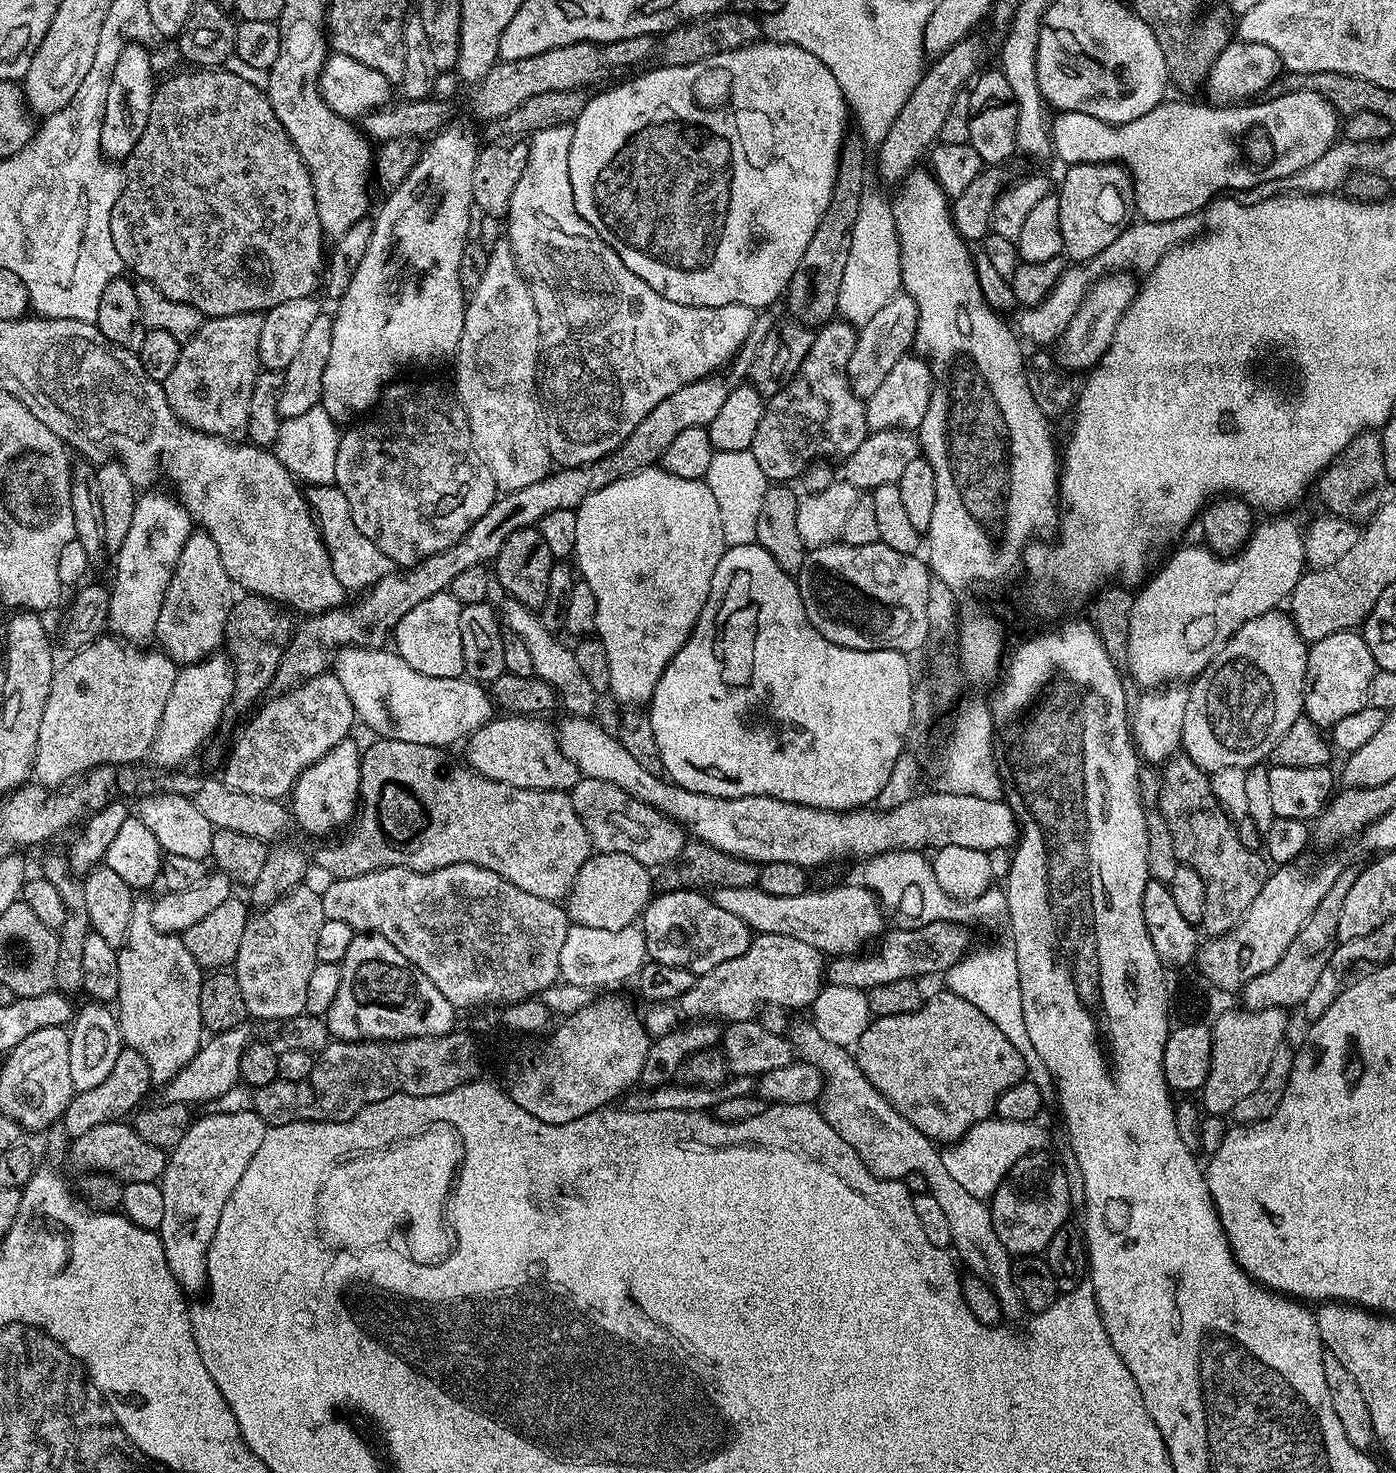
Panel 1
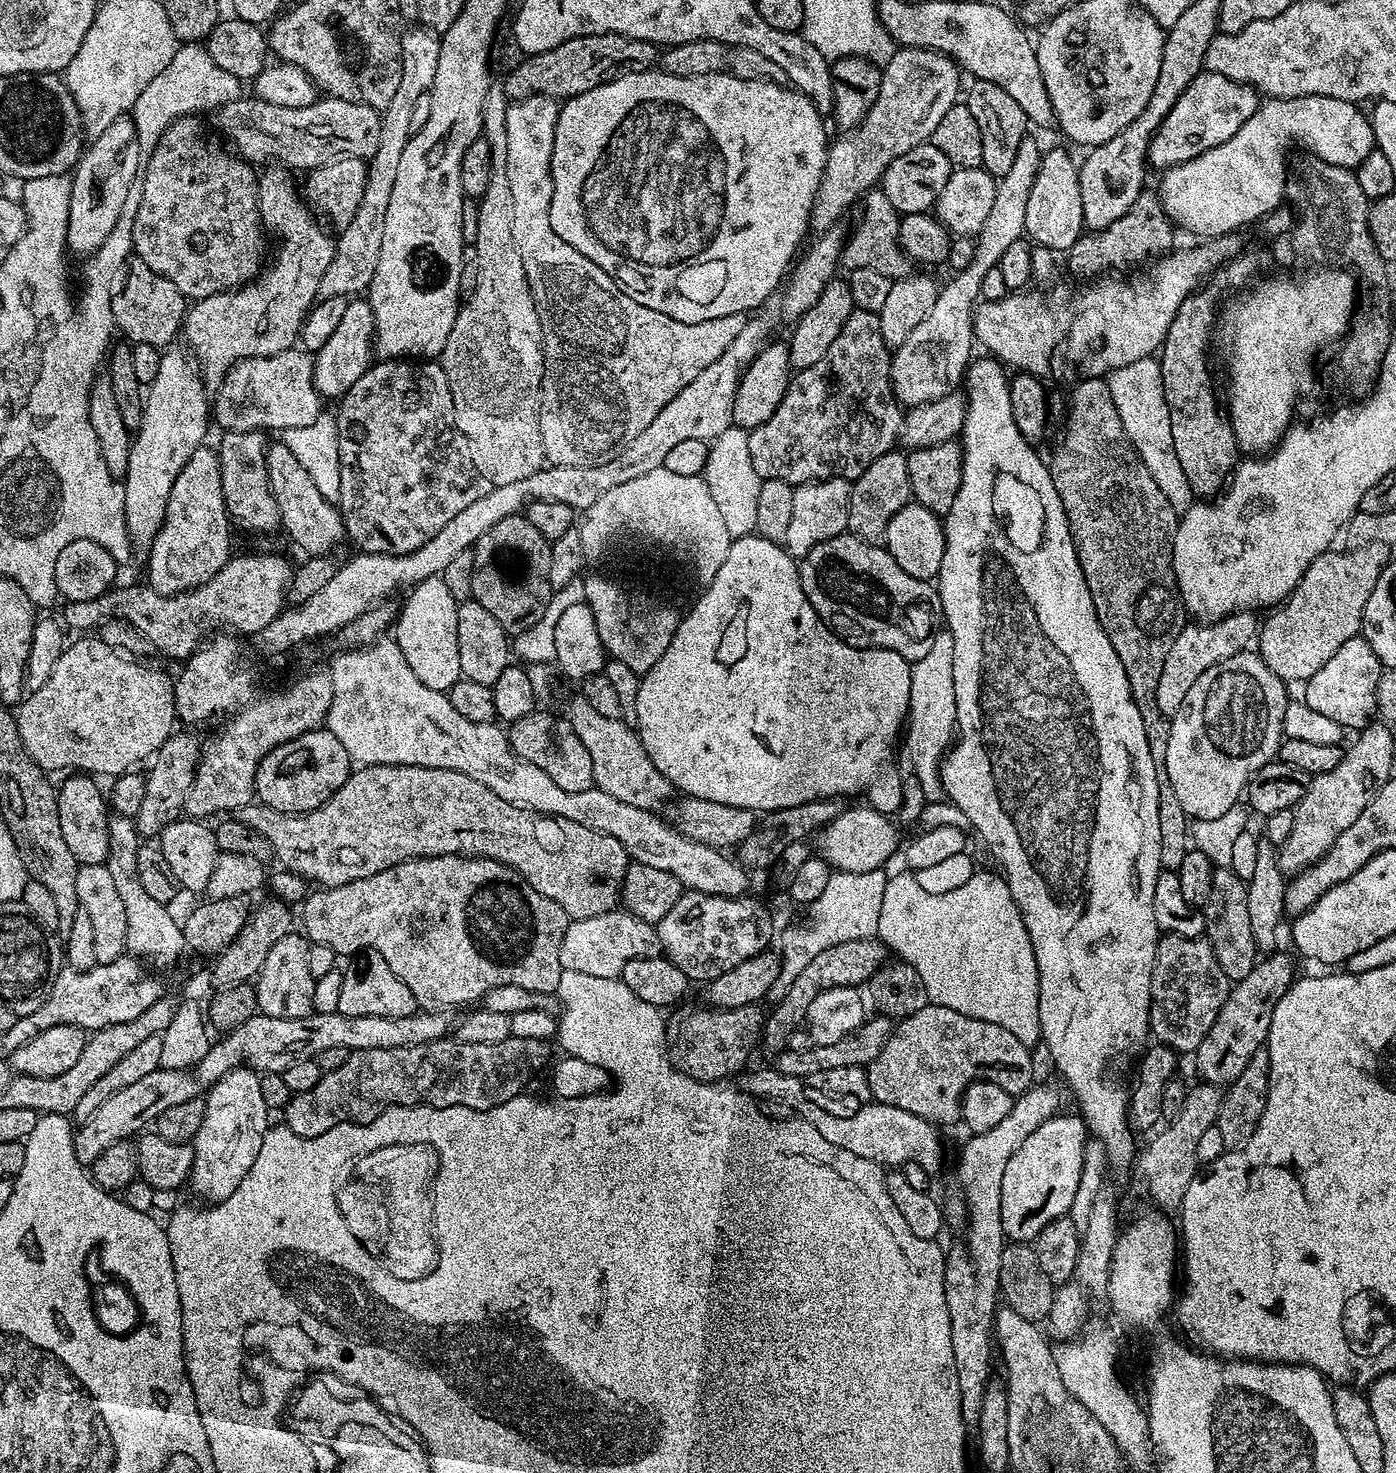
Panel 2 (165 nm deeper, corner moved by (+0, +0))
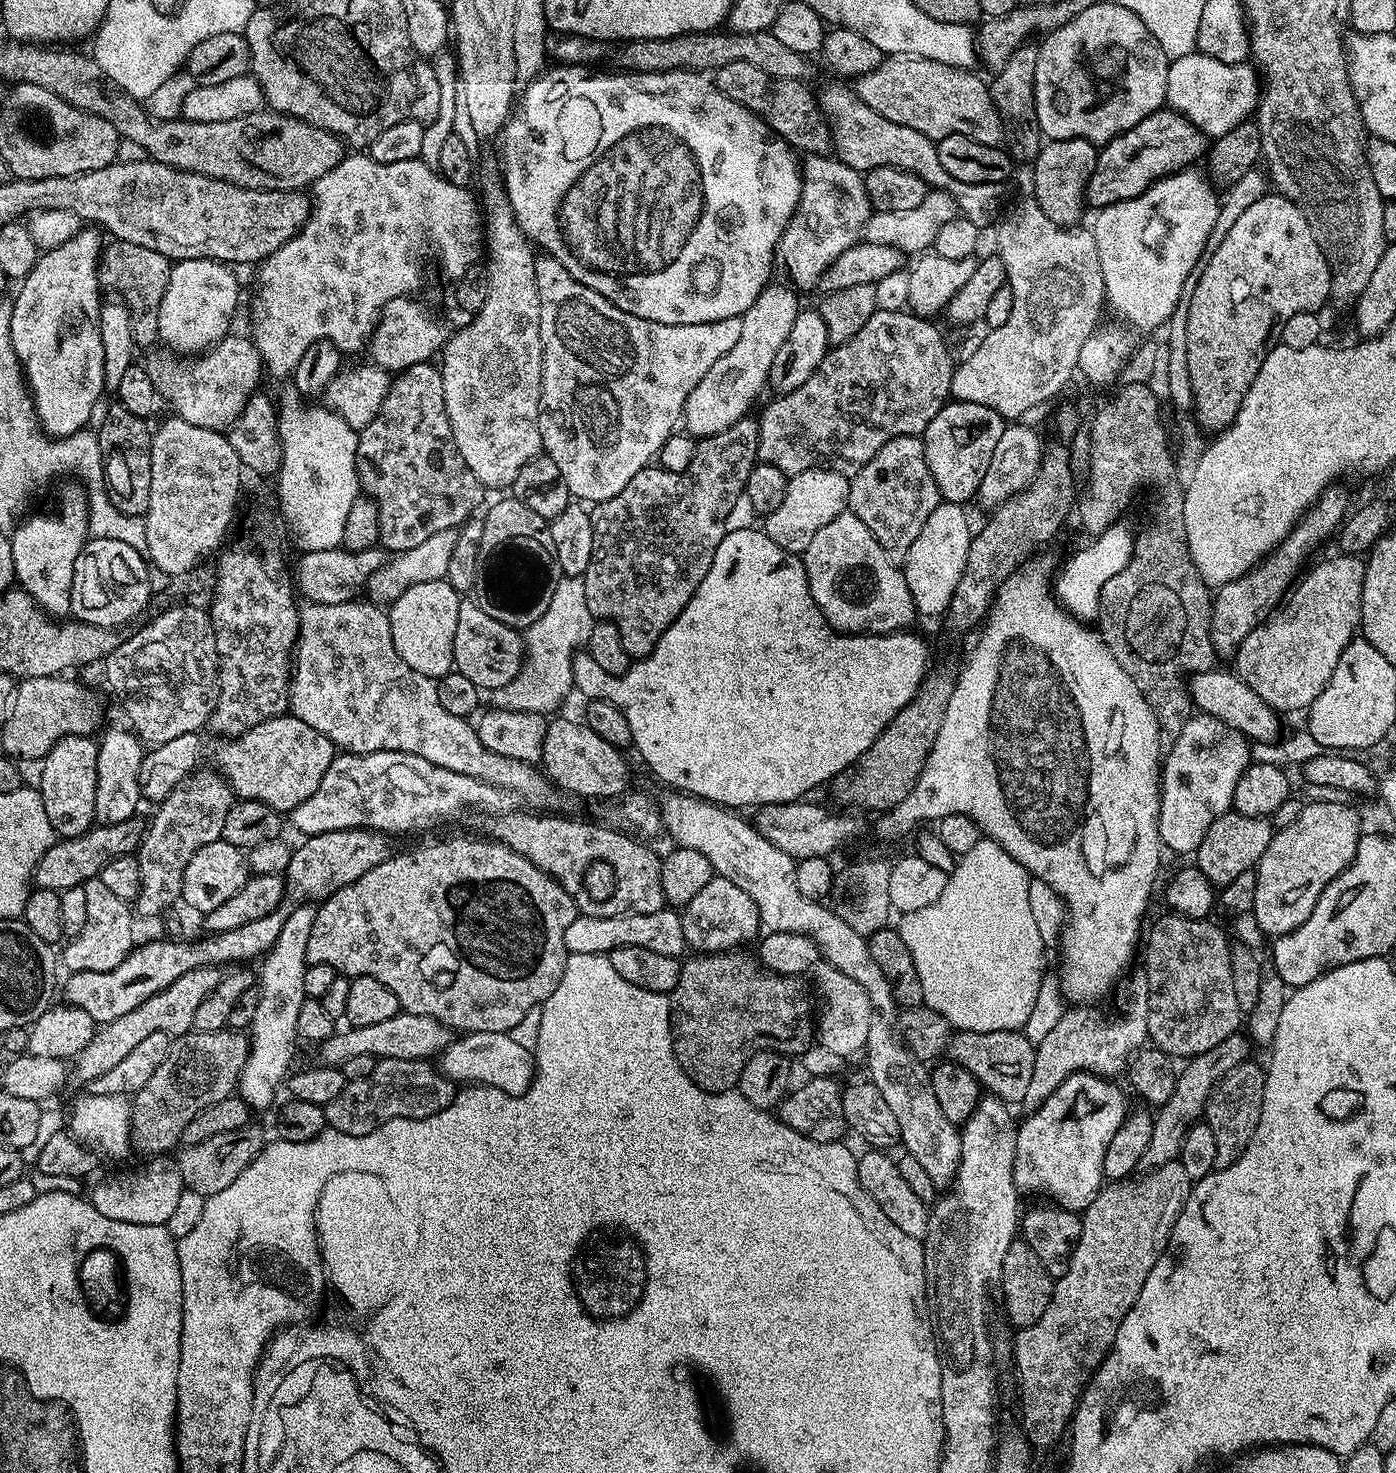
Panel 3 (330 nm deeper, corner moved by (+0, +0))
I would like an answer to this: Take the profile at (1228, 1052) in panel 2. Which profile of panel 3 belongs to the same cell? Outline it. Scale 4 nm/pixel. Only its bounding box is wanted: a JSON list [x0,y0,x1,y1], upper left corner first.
[1140,1034,1250,1170]

